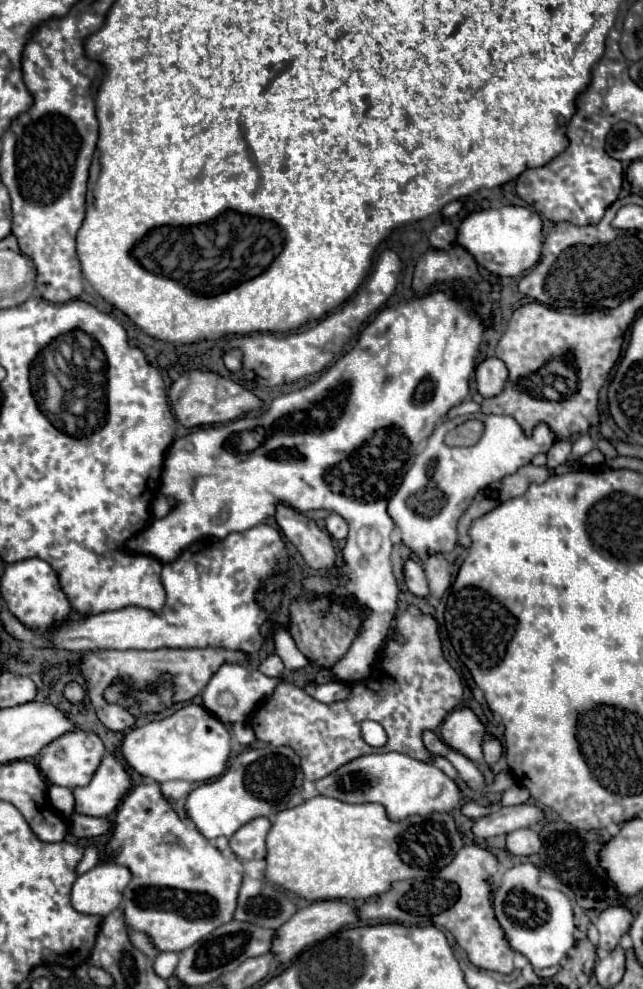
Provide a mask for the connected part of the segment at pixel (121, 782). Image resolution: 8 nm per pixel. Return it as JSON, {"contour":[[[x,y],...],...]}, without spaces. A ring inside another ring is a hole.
{"contour":[[[104,755],[102,765],[94,773],[92,781],[84,787],[76,787],[76,813],[90,817],[108,817],[122,797],[132,789],[132,779],[124,765],[114,755]]]}

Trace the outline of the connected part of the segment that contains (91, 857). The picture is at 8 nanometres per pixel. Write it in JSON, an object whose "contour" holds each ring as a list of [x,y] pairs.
{"contour":[[[88,847],[88,849],[84,851],[84,857],[82,857],[80,865],[78,865],[78,875],[86,873],[86,871],[88,871],[90,867],[94,867],[98,861],[100,861],[100,853],[98,853],[98,849],[96,849],[96,847]]]}

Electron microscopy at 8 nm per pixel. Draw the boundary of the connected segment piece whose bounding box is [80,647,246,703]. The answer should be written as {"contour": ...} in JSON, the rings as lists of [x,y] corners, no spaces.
{"contour":[[[224,647],[204,649],[156,649],[156,651],[90,651],[80,657],[80,675],[86,679],[86,687],[108,687],[114,679],[128,677],[136,687],[148,687],[156,683],[162,673],[170,673],[174,679],[174,703],[194,699],[210,681],[210,677],[224,663],[246,663],[242,651],[230,651]]]}

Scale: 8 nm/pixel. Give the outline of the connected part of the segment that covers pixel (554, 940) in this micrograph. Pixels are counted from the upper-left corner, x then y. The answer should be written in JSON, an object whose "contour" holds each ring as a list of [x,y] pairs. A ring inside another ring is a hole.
{"contour":[[[516,863],[506,869],[494,889],[494,913],[508,945],[522,953],[534,969],[558,965],[574,945],[574,915],[570,899],[554,889],[538,885],[540,869],[534,863]]]}

